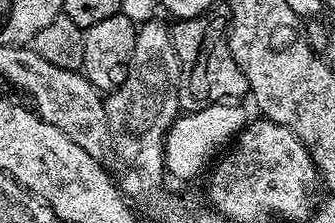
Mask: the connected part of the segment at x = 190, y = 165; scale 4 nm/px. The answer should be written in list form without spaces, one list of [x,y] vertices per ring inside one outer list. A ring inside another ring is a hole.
[[[226,102],[212,104],[198,112],[178,115],[173,125],[170,126],[169,133],[165,136],[164,171],[170,172],[177,180],[189,180],[192,176],[199,175],[205,167],[208,169],[214,157],[245,127],[247,117],[245,117],[244,110],[240,108],[241,106],[237,102]],[[209,159],[211,159],[210,164]]]

